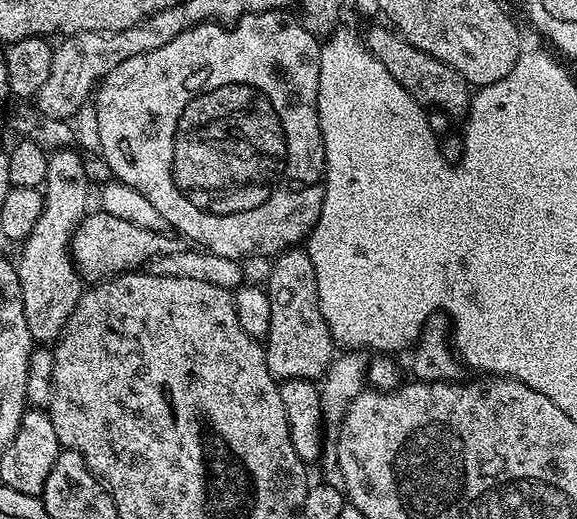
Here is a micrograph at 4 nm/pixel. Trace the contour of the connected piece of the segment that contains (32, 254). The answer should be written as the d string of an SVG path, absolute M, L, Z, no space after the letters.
M72 147L60 148L48 155L47 183L41 189L44 203L41 218L37 218L31 235L22 241L23 253L17 259L25 322L32 341L43 346L58 341L69 314L73 314L85 291L84 277L75 271L75 261L71 259L71 239L88 215L90 186L84 159Z

